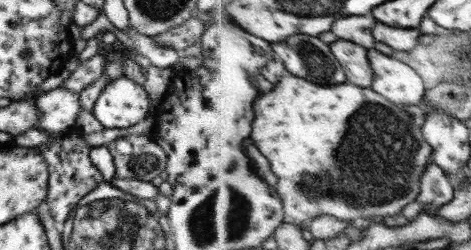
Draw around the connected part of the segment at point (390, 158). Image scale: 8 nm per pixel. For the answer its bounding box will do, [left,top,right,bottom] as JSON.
[252,74,434,225]

